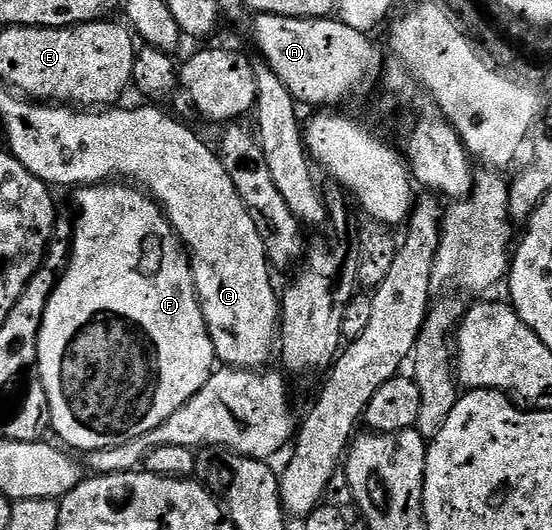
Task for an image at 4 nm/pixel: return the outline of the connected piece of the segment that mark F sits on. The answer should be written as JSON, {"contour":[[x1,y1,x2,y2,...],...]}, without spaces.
{"contour":[[126,182,82,186,77,189,76,195,78,216,76,215,73,221,73,248,70,249,66,271,59,277,58,284,48,298,47,309,44,310,43,322,39,328,36,367,38,366,37,379,44,386,50,403,53,435,58,435,67,449,79,448,79,453,85,454,112,446,124,446,124,442,132,442,132,438,140,438,140,434,148,434,148,430,156,430,156,426,160,426,164,418,172,418,172,414,176,414,176,410,180,410,180,406,184,406,184,402,188,402,188,398,192,398,204,386,204,382,208,382,211,372,216,368,216,357,206,319,198,301,194,271,190,268,190,253,175,234,170,220,157,200,146,195,141,188]]}

